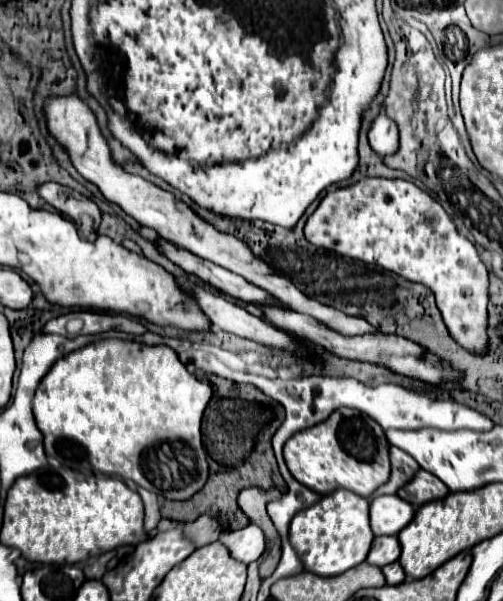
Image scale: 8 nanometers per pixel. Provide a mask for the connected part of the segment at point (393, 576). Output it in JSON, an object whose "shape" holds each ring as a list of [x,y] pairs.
{"shape":[[[398,561],[388,563],[386,567],[382,567],[382,573],[384,573],[384,577],[386,577],[386,583],[388,583],[388,585],[398,585],[398,583],[402,583],[402,581],[406,579],[404,569],[400,567],[400,563],[398,563]]]}

